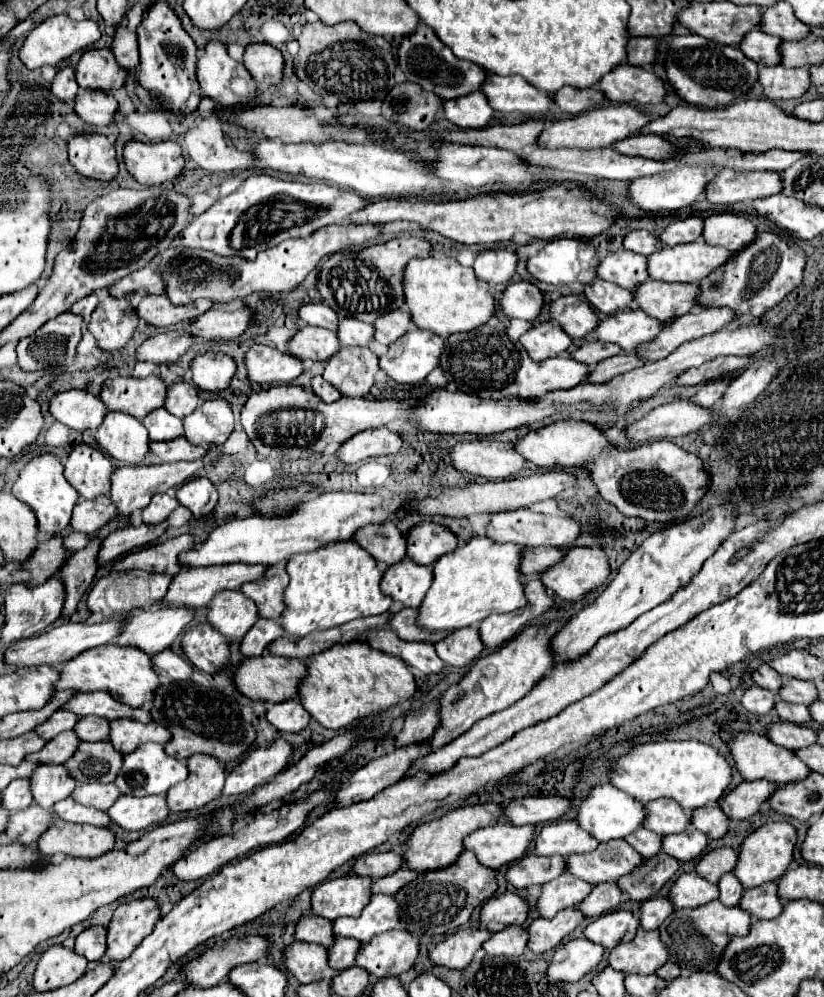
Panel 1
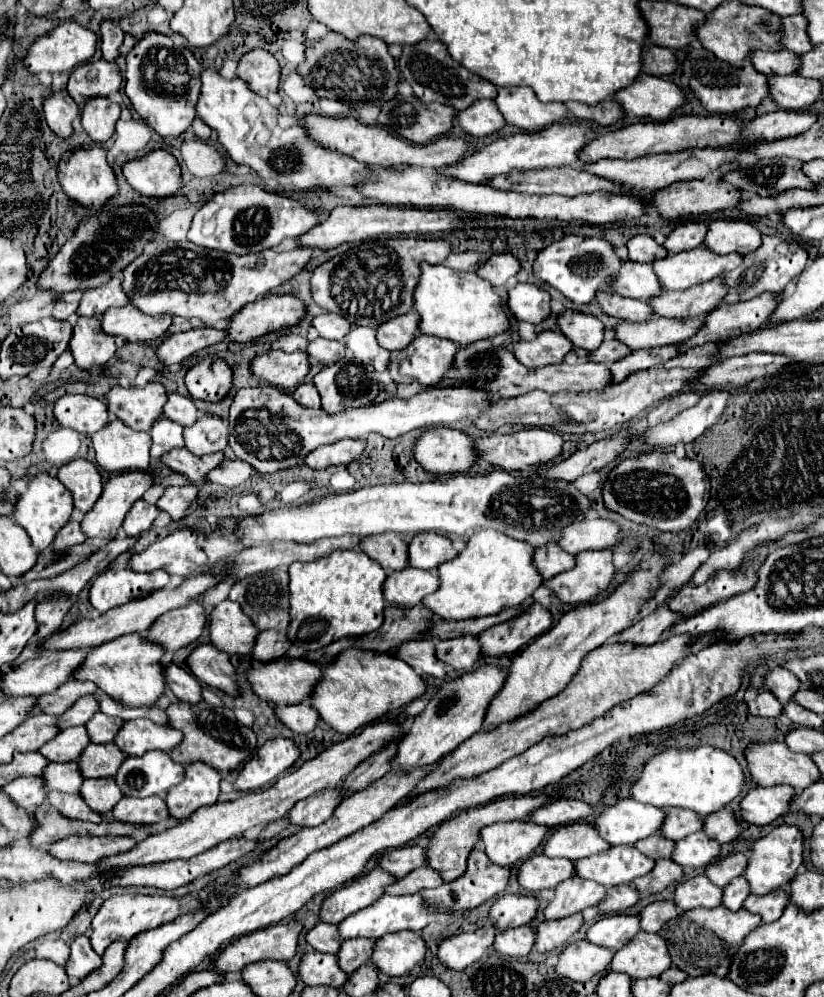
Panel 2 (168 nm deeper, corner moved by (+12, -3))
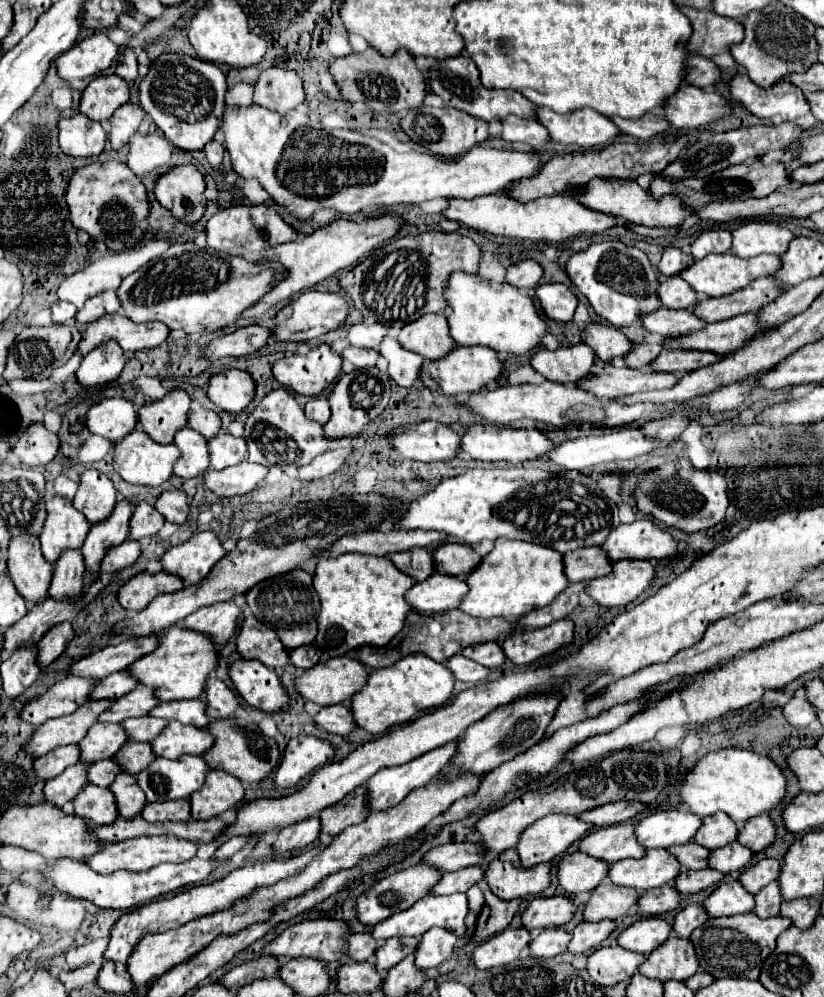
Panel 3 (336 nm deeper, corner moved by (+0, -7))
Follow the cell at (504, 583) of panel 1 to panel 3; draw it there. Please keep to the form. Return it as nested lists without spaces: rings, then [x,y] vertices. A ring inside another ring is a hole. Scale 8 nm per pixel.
[[[506,537],[494,543],[494,551],[484,555],[482,563],[468,575],[466,581],[470,591],[462,601],[460,609],[472,617],[484,617],[484,619],[522,617],[528,611],[550,605],[568,587],[562,553],[544,545],[512,541]]]

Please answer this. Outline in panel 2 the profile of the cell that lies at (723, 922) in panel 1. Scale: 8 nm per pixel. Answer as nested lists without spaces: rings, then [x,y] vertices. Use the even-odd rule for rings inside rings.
[[[726,907],[692,909],[692,911],[682,911],[678,917],[670,919],[670,923],[666,923],[660,929],[660,935],[668,945],[672,965],[682,969],[686,975],[698,977],[698,975],[714,973],[718,977],[726,977],[734,951],[738,951],[742,939],[758,925],[760,925],[760,917],[746,909],[738,909],[738,911],[728,911]]]

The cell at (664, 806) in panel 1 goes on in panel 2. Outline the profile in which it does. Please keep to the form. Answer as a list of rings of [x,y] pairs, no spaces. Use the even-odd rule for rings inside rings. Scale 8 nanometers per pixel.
[[[670,807],[670,809],[664,809],[664,813],[666,813],[666,819],[662,821],[658,835],[664,835],[670,841],[684,839],[686,835],[702,829],[702,817],[694,815],[694,811]]]

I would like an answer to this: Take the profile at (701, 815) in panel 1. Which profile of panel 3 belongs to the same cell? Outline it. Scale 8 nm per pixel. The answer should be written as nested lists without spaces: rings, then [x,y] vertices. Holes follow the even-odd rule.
[[[760,815],[750,819],[742,827],[742,835],[738,835],[738,841],[752,851],[764,851],[768,845],[772,845],[776,839],[776,823],[768,815]]]

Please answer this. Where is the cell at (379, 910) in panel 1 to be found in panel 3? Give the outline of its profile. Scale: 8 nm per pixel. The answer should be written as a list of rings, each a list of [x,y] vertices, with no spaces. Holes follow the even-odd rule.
[[[454,893],[454,895],[426,895],[414,907],[400,911],[398,915],[392,915],[390,919],[378,923],[372,927],[372,935],[376,939],[390,939],[390,937],[418,937],[426,933],[430,927],[444,927],[448,931],[454,931],[456,935],[464,935],[464,917],[468,915],[468,897],[466,893]]]

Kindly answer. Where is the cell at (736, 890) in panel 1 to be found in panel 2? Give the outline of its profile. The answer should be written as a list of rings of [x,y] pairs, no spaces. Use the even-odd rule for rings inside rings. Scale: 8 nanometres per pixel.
[[[736,877],[732,879],[726,887],[724,887],[724,895],[722,895],[722,905],[730,911],[738,911],[742,909],[744,899],[750,895],[748,883],[744,877]]]

